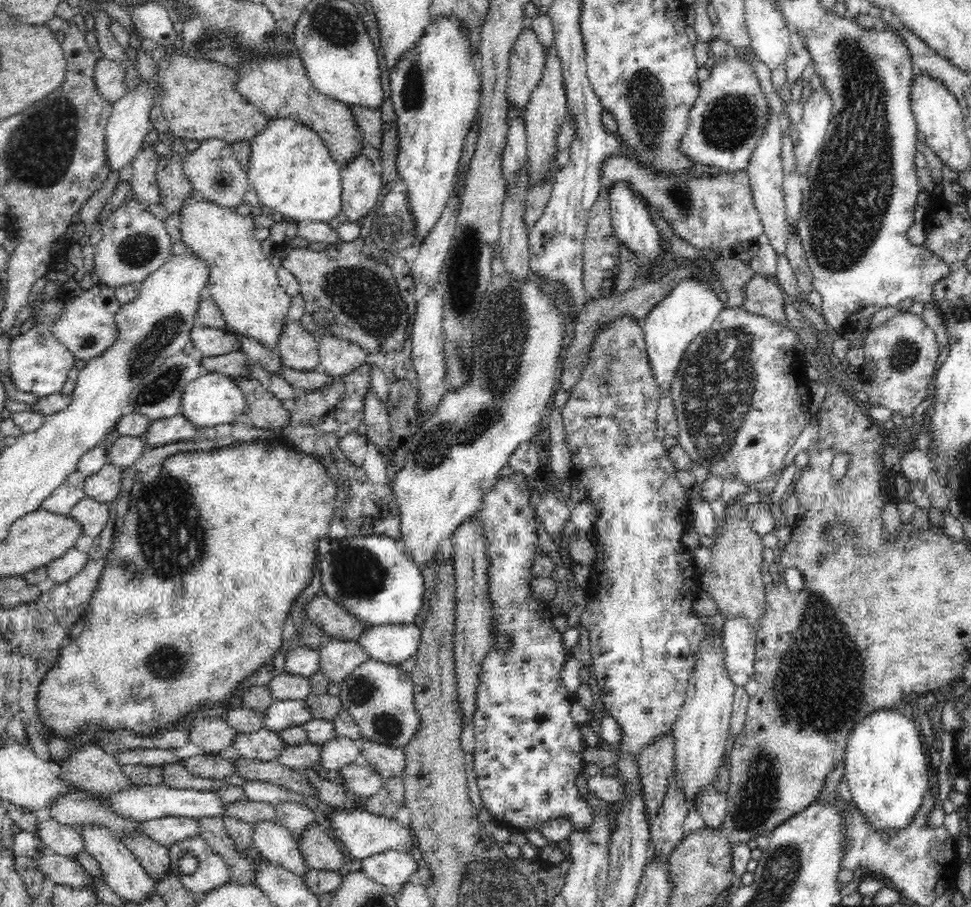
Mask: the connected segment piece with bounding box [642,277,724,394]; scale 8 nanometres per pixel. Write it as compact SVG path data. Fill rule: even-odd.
M687 277L672 288L642 322L647 354L660 394L665 391L671 393L675 371L682 362L682 354L686 352L688 344L714 325L723 308L723 302L720 302L718 296L710 290L706 280L692 280Z

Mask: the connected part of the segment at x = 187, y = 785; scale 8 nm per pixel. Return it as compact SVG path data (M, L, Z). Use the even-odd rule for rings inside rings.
M168 764L168 766L164 766L162 775L164 775L164 783L168 787L181 790L189 789L216 793L229 785L229 783L225 783L225 780L210 780L194 776L187 772L182 764Z

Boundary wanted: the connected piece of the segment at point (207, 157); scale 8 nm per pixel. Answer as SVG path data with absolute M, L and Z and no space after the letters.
M220 138L199 141L199 146L184 156L184 171L190 184L195 188L194 194L204 201L212 201L220 207L234 209L243 203L244 194L251 189L247 171L236 159L232 144Z

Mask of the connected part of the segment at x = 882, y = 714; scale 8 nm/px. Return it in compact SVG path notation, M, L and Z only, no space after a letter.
M878 709L850 734L843 755L852 800L876 833L897 833L916 817L928 792L928 758L915 719L892 709Z

